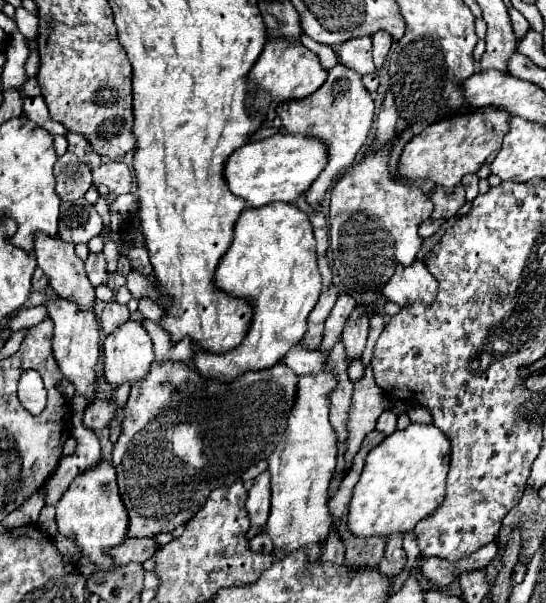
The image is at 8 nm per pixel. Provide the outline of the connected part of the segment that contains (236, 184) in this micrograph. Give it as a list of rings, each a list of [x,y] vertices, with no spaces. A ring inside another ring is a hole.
[[[274,134],[260,142],[248,142],[236,150],[226,162],[226,182],[230,190],[244,198],[248,206],[266,206],[270,202],[296,202],[324,170],[328,148],[316,136],[304,134]]]

